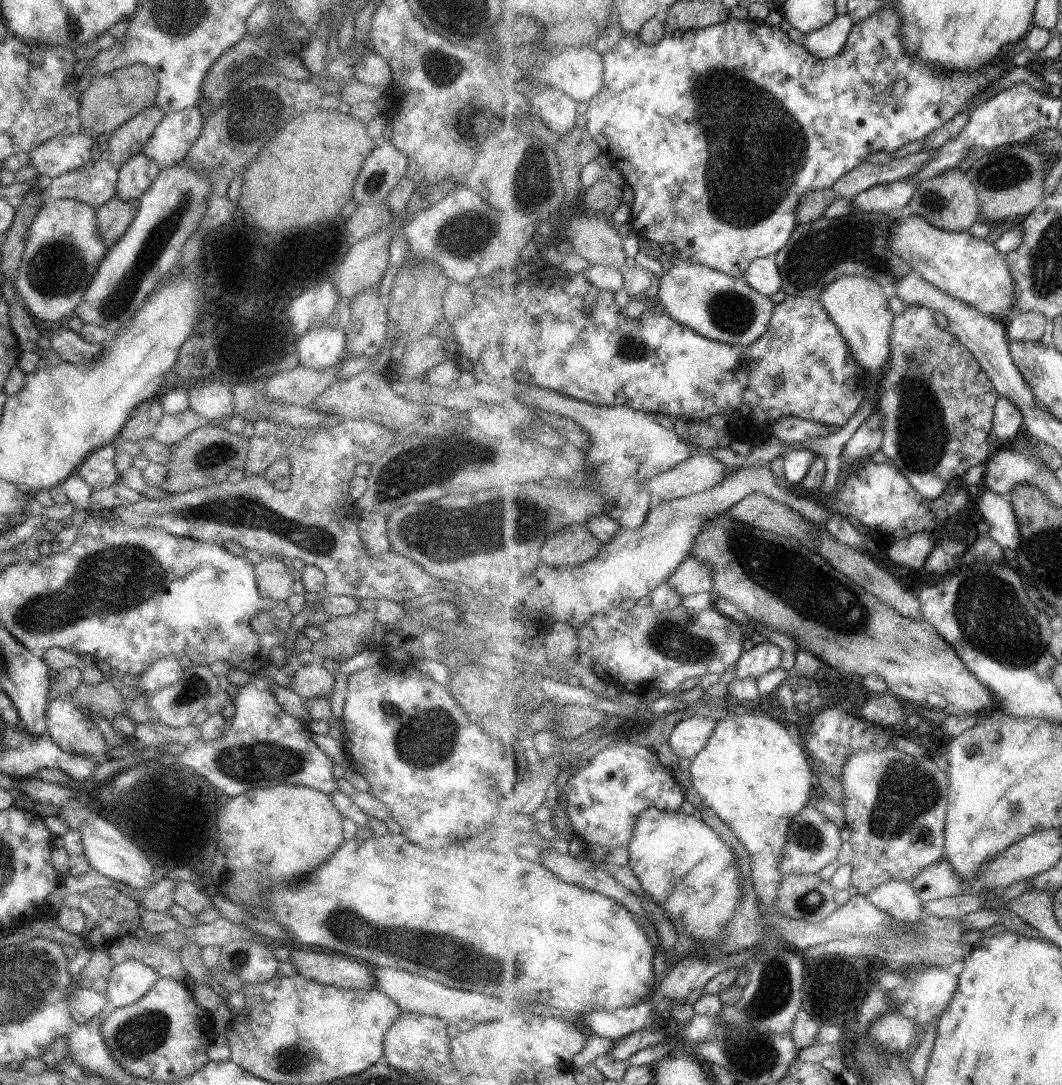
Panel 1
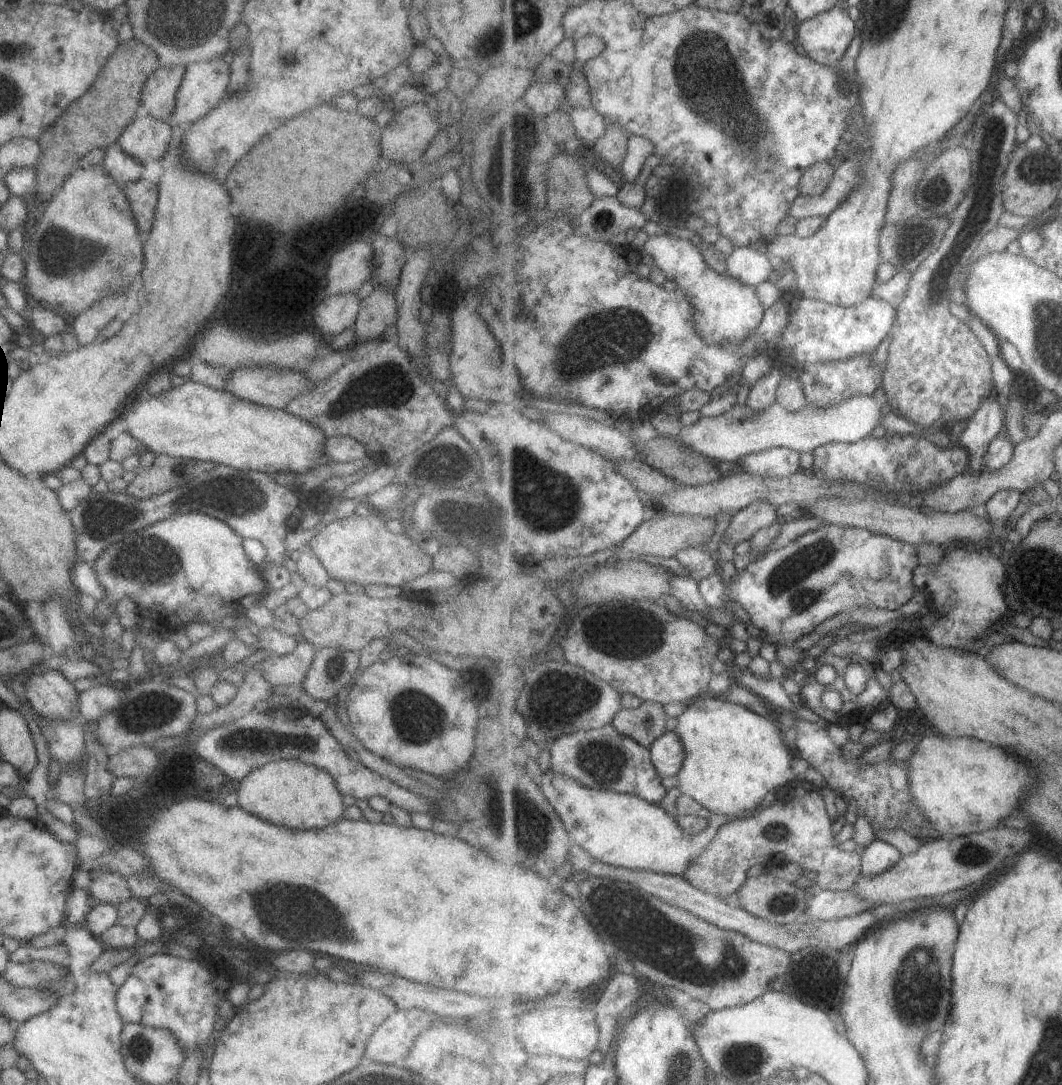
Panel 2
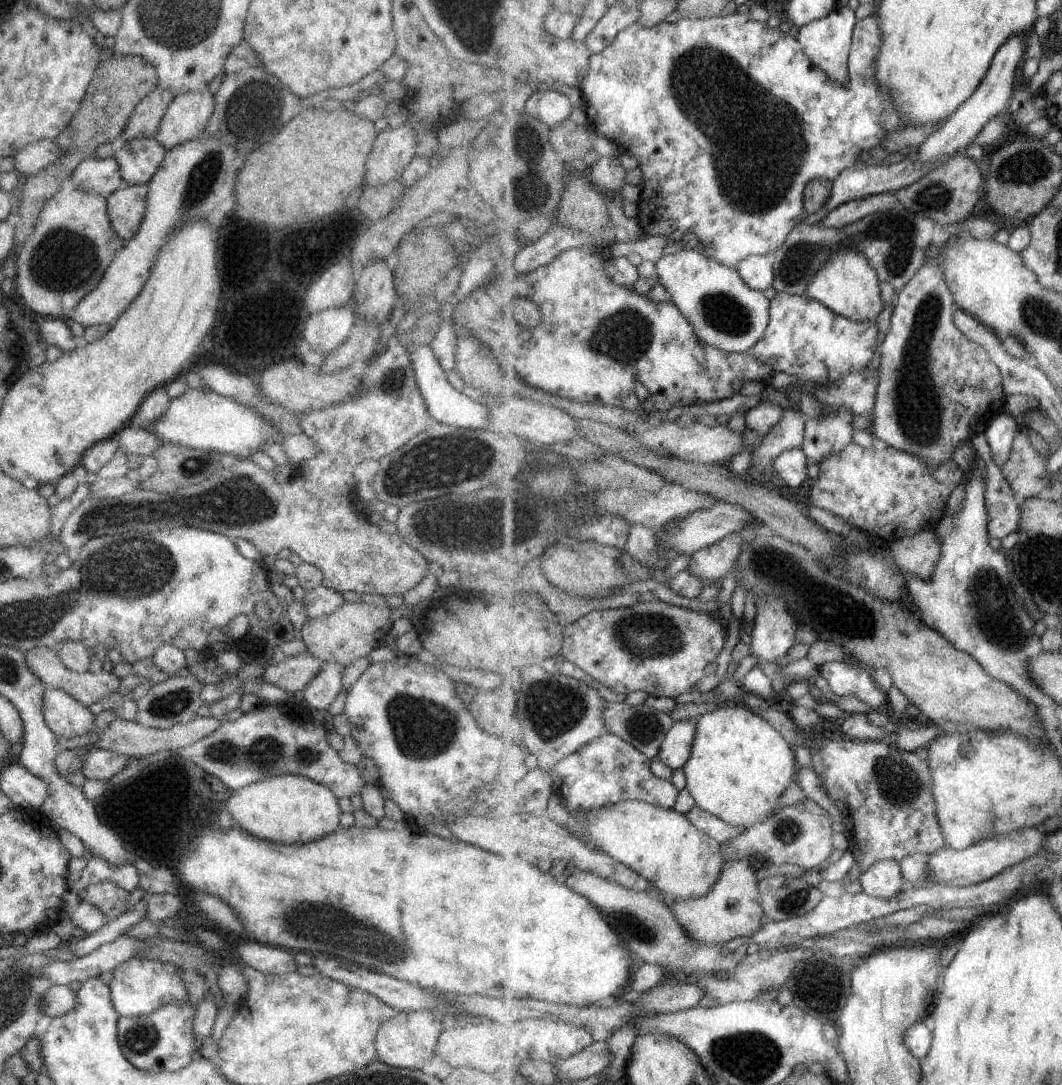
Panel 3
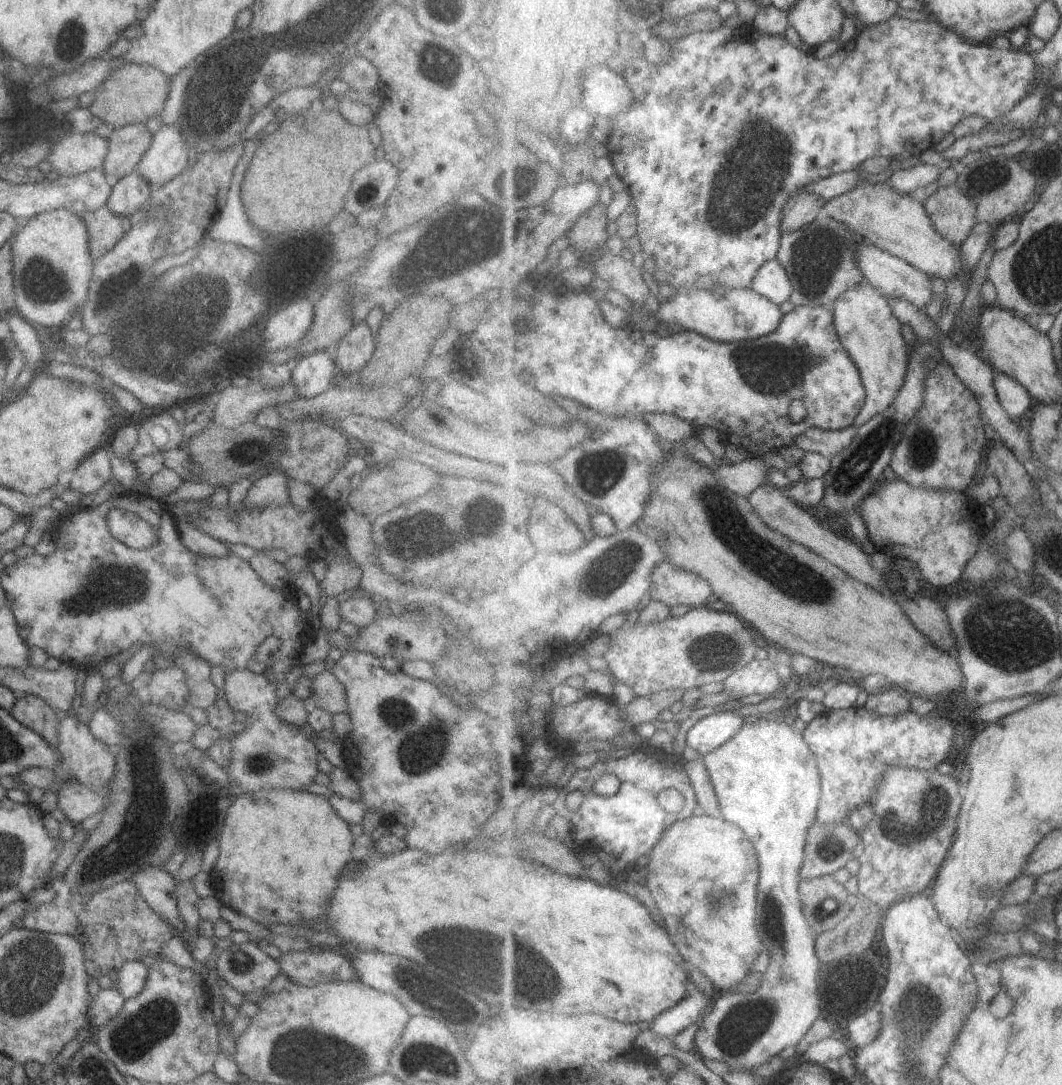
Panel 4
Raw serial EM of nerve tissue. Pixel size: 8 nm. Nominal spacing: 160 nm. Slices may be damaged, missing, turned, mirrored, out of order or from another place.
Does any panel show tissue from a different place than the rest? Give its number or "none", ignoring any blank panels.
none

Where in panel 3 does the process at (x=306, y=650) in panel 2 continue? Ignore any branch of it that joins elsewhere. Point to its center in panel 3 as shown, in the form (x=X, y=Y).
(x=292, y=674)

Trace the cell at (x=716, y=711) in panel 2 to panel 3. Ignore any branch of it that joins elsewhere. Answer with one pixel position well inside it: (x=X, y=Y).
(x=740, y=766)

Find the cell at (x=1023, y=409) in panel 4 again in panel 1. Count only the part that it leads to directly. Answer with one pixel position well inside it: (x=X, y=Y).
(x=1008, y=417)

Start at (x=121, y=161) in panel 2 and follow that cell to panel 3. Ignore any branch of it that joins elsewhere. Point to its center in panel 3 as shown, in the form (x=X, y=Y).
(x=99, y=176)

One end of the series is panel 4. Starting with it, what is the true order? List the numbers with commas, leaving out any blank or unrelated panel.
4, 1, 3, 2

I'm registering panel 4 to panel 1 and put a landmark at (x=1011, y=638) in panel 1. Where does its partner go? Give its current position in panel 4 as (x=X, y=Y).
(x=1011, y=638)

